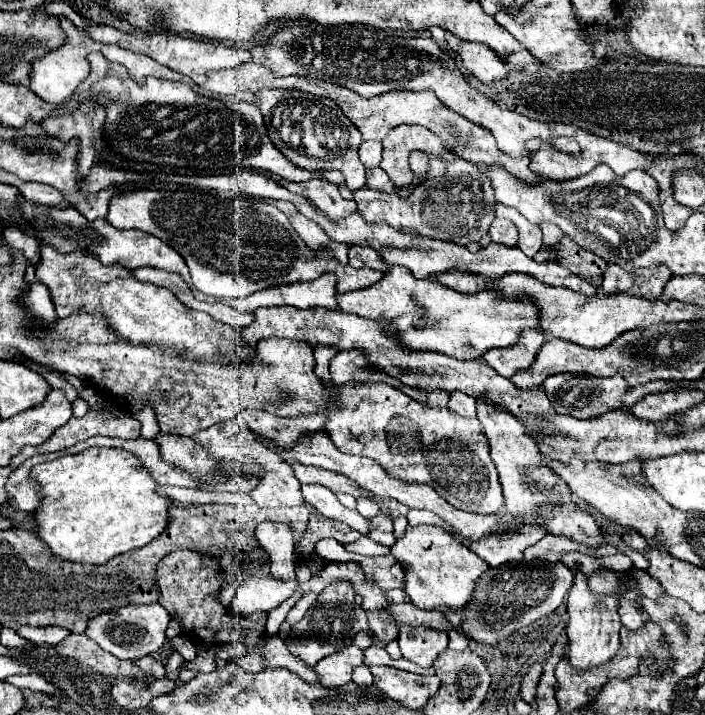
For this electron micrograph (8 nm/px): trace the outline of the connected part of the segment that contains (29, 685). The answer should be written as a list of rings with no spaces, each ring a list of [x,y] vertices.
[[[31,673],[31,675],[11,675],[3,681],[9,683],[9,685],[15,685],[19,689],[25,689],[25,691],[27,689],[29,691],[43,691],[43,693],[53,693],[55,691],[55,687],[51,683],[47,683],[41,675],[35,675],[35,673]]]

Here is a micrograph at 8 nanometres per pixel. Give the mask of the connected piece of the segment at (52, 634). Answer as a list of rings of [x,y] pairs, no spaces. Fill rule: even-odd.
[[[43,627],[43,643],[47,643],[47,645],[57,645],[57,643],[61,643],[67,635],[69,635],[71,631],[69,629],[65,629],[65,627]]]

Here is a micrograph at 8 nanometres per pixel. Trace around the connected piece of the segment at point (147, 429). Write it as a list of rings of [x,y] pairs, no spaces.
[[[147,406],[135,413],[135,418],[141,423],[142,437],[152,439],[160,432],[155,412],[151,407]]]

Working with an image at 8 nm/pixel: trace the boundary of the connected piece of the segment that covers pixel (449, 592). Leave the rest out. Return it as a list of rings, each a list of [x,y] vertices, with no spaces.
[[[409,525],[405,535],[391,545],[391,555],[403,565],[405,593],[409,593],[411,603],[421,609],[465,607],[465,603],[471,599],[475,579],[489,569],[489,565],[469,551],[461,541],[433,525]]]

